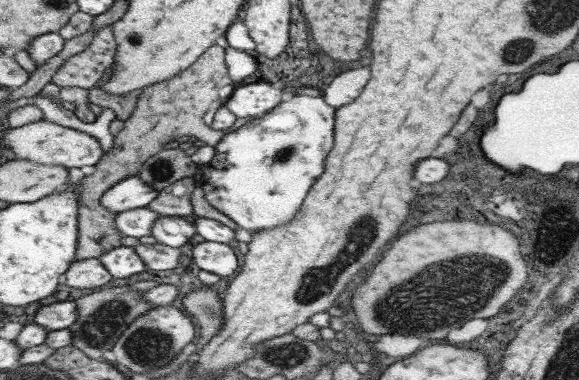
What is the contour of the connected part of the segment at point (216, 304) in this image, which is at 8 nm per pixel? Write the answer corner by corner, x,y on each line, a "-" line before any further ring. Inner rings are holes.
198,286
182,296
182,305
193,315
199,325
196,354
222,330
226,323
224,298
219,297
213,286

